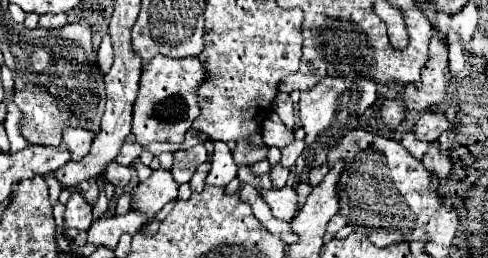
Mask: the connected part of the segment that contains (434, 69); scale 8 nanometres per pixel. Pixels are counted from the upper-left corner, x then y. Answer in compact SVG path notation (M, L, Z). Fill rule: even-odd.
M432 33L430 39L430 59L422 69L422 77L418 83L408 83L404 87L404 105L410 111L426 111L430 107L438 107L446 99L448 87L448 47L446 43Z

